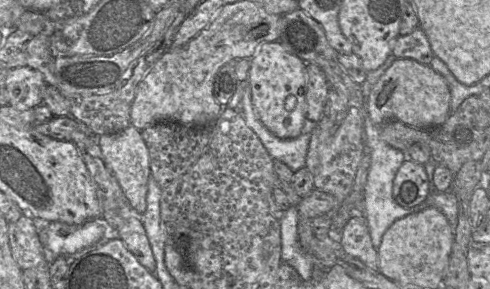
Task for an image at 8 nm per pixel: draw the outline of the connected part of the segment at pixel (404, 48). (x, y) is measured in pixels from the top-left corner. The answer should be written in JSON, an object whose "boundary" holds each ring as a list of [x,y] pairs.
{"boundary":[[[420,27],[408,35],[398,36],[393,44],[391,55],[397,59],[413,59],[424,65],[429,65],[435,56],[426,34]]]}

